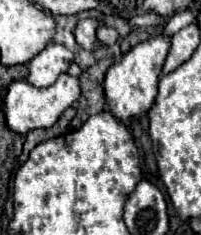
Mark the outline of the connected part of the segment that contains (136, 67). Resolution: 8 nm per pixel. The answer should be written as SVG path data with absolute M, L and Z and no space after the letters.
M163 30L157 32L155 36L151 36L147 42L139 42L137 46L133 46L119 64L111 66L107 70L103 88L105 88L105 96L107 96L107 104L111 114L121 120L127 122L133 116L139 116L143 112L147 112L153 106L153 100L157 96L157 82L159 82L159 74L165 62L165 56L169 54L169 44L171 44L171 36L167 36Z

